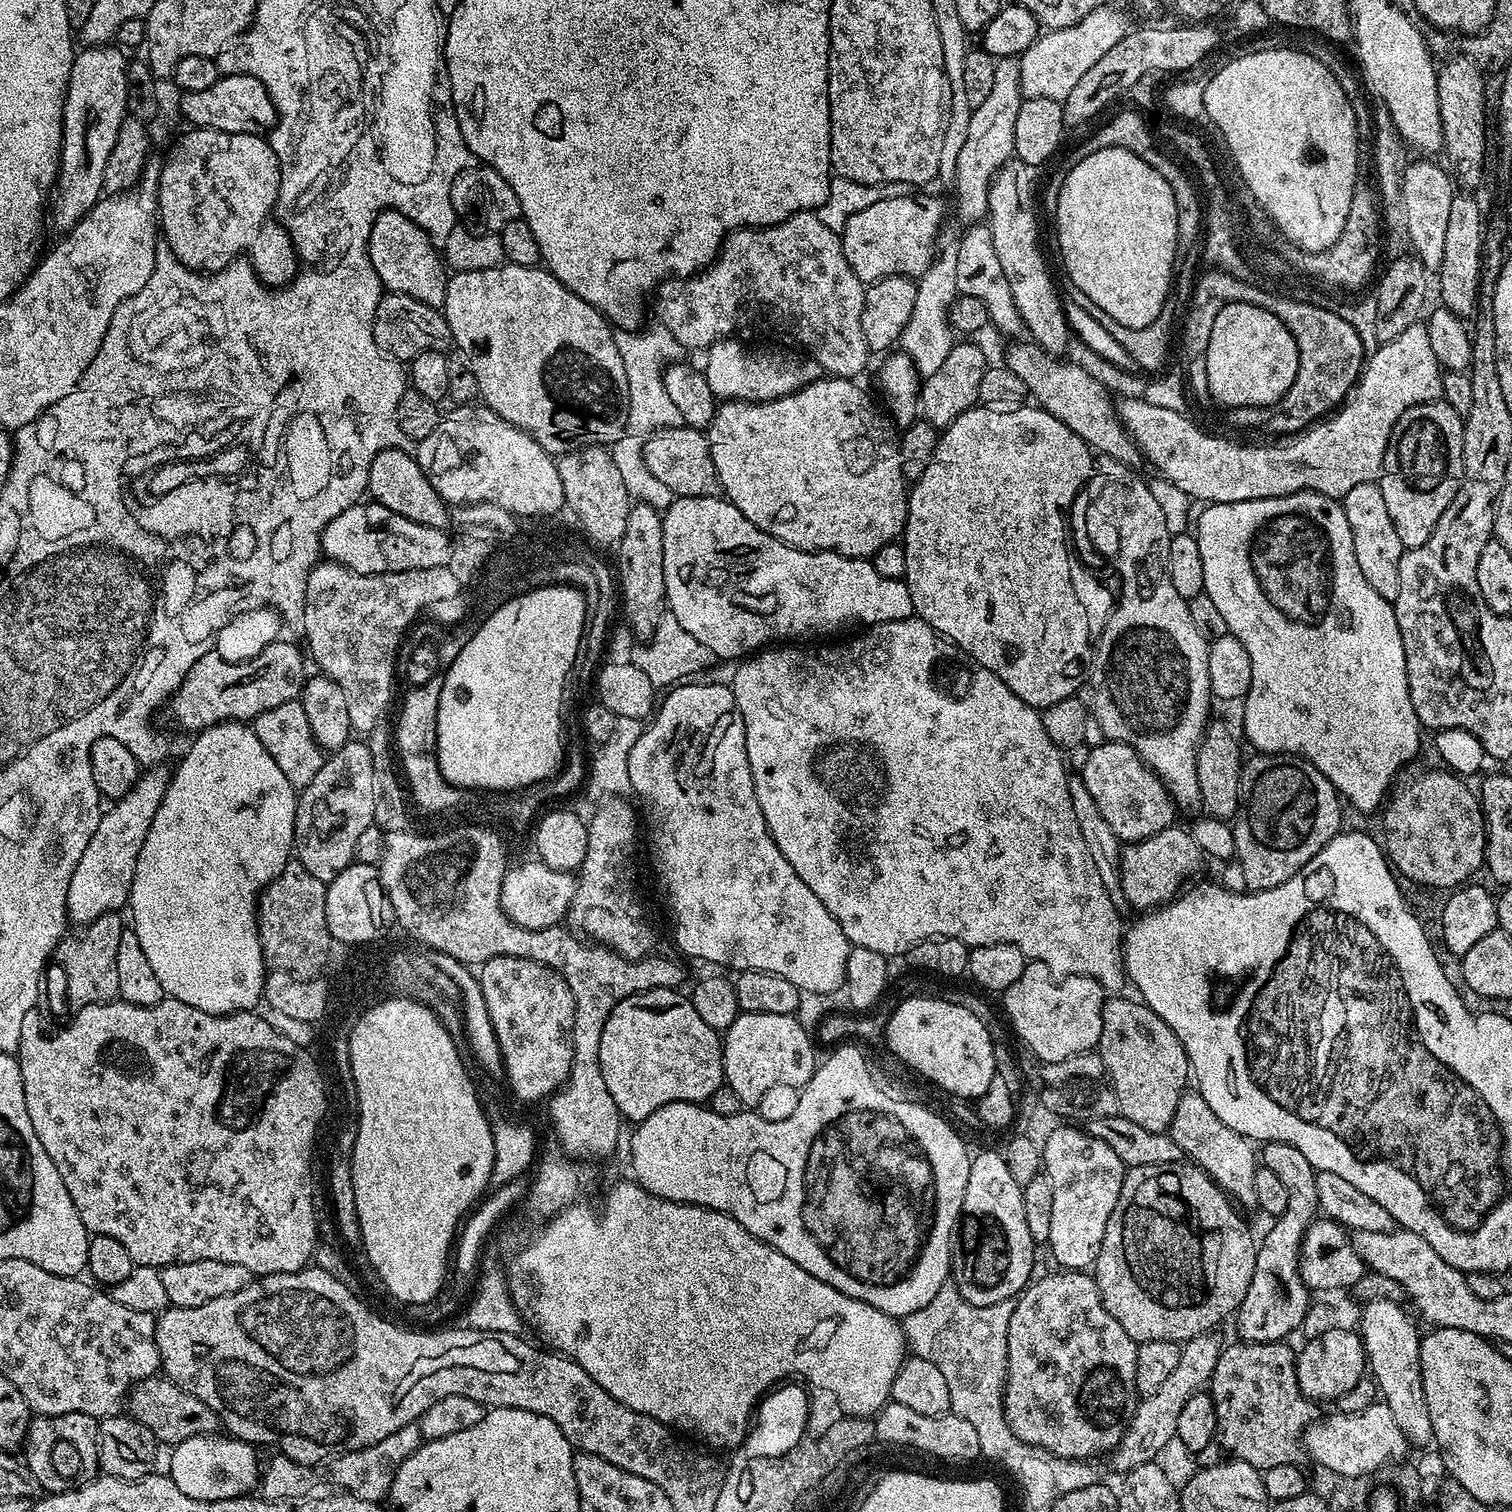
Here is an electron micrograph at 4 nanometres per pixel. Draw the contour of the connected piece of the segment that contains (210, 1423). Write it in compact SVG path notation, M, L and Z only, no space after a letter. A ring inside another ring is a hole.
M157 1374L146 1380L138 1381L132 1391L126 1397L126 1412L133 1420L142 1422L150 1434L161 1445L175 1446L186 1442L186 1438L195 1436L213 1435L221 1427L219 1416L202 1398L194 1398L194 1394L186 1394L182 1386L178 1386L174 1381Z

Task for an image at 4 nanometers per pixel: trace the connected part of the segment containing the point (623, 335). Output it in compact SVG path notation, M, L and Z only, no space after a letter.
M662 326L648 327L616 332L618 354L622 354L622 366L626 366L626 382L630 386L630 414L622 438L611 445L610 451L614 466L618 466L622 483L626 485L631 499L663 510L672 505L674 497L670 486L666 486L650 470L646 449L649 438L658 430L678 428L684 424L682 414L678 414L678 406L674 406L670 394L666 392L664 370L666 362L679 361L683 357L680 355L685 355L686 349L674 334L670 334L670 330Z

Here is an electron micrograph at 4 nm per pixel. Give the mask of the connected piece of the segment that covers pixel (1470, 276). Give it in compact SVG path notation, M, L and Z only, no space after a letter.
M1460 190L1453 195L1450 219L1446 225L1445 247L1442 250L1442 266L1438 273L1439 303L1461 318L1471 317L1476 310L1476 300L1480 292L1480 269L1484 258L1484 215L1471 191Z

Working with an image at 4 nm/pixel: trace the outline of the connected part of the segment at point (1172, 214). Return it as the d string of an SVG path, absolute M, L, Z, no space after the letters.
M1094 150L1094 154L1081 155L1079 159L1065 174L1056 196L1056 240L1068 251L1064 256L1068 280L1097 313L1105 312L1121 329L1150 326L1165 311L1172 267L1178 263L1178 206L1174 202L1174 190L1170 190L1170 182L1150 162L1130 150Z

